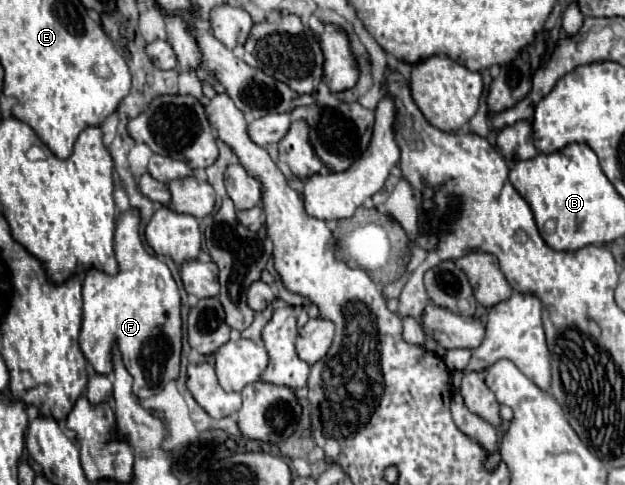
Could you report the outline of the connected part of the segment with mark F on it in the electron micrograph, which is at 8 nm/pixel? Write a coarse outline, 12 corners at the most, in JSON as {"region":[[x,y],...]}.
{"region":[[119,214],[119,274],[83,280],[79,348],[101,376],[119,348],[133,394],[179,378],[181,298]]}

